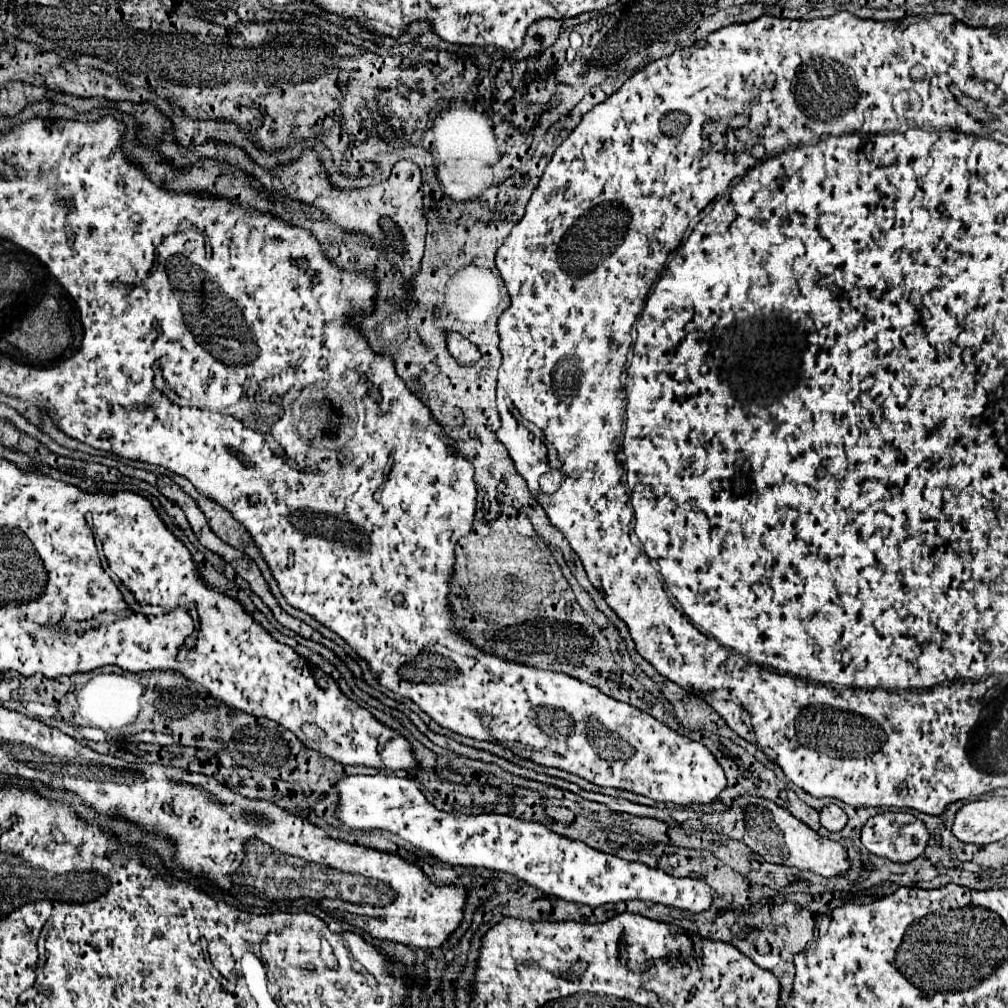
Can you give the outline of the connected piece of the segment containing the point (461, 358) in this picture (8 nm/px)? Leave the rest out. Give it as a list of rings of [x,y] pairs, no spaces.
[[[448,332],[448,334],[446,334],[446,342],[448,342],[450,354],[452,354],[460,364],[474,364],[476,360],[480,360],[478,348],[476,348],[470,340],[466,340],[462,334],[458,334],[458,332]]]

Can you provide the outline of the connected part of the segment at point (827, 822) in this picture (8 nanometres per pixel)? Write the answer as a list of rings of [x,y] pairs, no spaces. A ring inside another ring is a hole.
[[[830,804],[824,810],[820,810],[820,824],[830,832],[840,832],[846,826],[846,822],[848,822],[846,812],[836,804]]]

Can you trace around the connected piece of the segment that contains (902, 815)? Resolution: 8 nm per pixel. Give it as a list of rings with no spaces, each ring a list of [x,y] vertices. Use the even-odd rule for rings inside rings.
[[[884,812],[884,814],[872,816],[862,826],[862,844],[876,856],[888,858],[892,862],[910,862],[910,860],[918,858],[926,850],[926,846],[928,846],[928,830],[910,812]]]

